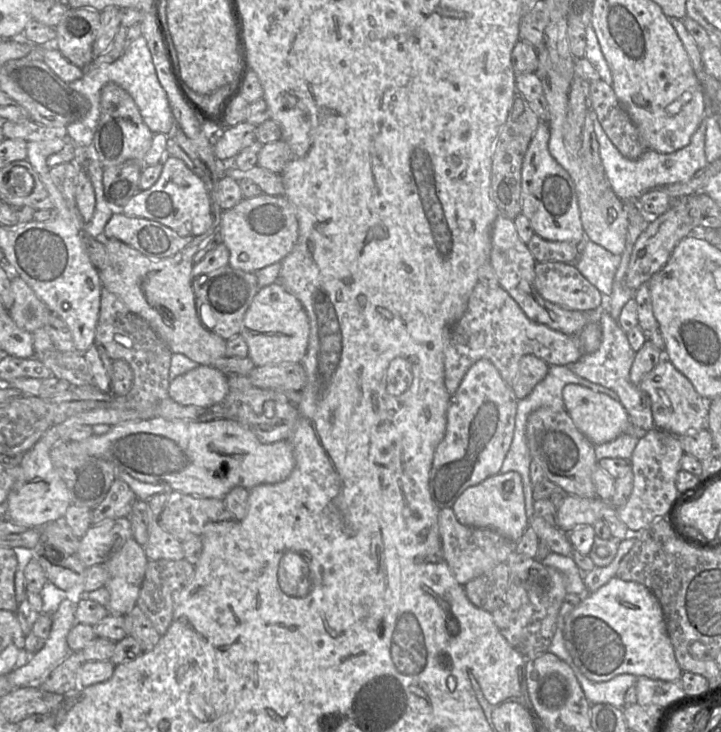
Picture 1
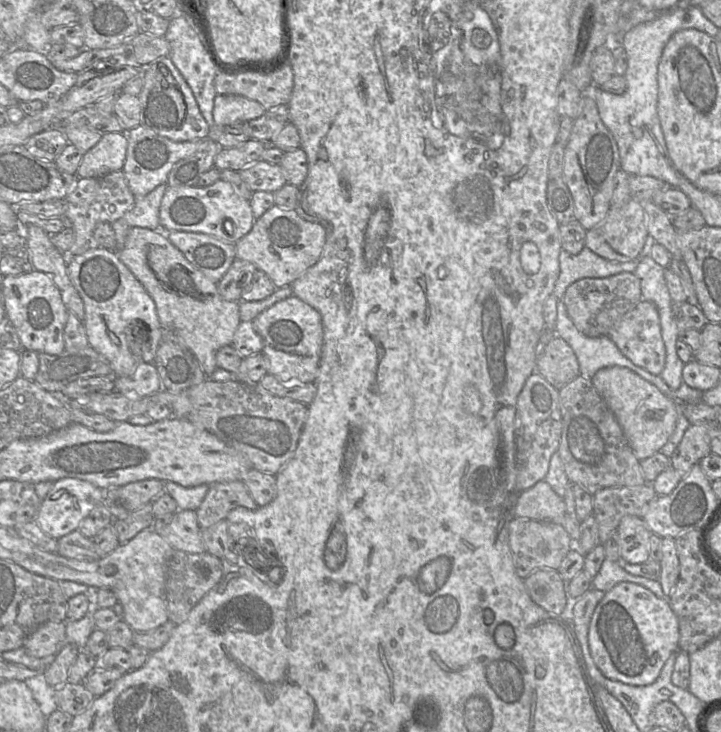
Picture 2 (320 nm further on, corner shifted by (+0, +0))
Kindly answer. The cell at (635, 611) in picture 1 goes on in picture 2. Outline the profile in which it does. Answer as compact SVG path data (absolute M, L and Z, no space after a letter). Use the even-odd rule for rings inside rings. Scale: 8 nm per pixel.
M621 582L605 593L591 617L588 632L590 655L601 673L612 680L642 686L653 683L665 662L678 651L679 622L669 601L657 597L647 588L629 582Z

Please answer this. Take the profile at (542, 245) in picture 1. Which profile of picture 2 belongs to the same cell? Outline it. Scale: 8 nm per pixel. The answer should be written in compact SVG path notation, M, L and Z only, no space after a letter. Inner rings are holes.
M631 199L621 206L611 206L603 222L587 231L585 247L607 260L626 262L639 260L650 242L642 205Z

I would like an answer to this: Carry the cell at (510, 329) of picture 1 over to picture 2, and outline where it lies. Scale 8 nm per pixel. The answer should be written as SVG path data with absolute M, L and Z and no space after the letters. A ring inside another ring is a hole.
M642 299L619 320L608 337L635 365L655 375L660 375L663 371L666 362L666 347L662 338L659 312L651 301Z

